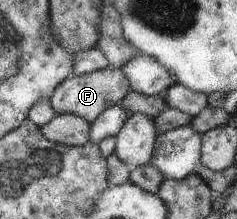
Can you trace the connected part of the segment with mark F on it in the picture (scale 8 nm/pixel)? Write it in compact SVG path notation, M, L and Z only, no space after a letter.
M114 66L108 69L87 74L73 75L63 82L53 96L53 107L58 114L73 114L86 119L91 125L105 113L106 110L118 106L132 92L131 81L122 68Z

